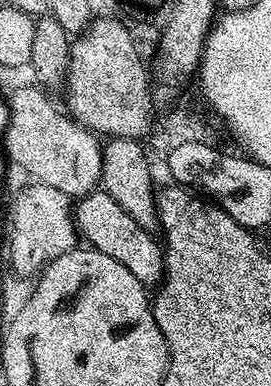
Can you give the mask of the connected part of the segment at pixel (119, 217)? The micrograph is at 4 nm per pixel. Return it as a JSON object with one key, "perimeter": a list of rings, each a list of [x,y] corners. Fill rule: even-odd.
{"perimeter":[[[93,191],[79,198],[74,205],[74,220],[76,223],[77,234],[84,237],[89,246],[102,255],[110,255],[117,263],[122,263],[134,279],[138,279],[146,287],[159,286],[164,279],[164,250],[161,242],[152,238],[153,234],[147,229],[138,227],[114,199],[103,191]]]}

